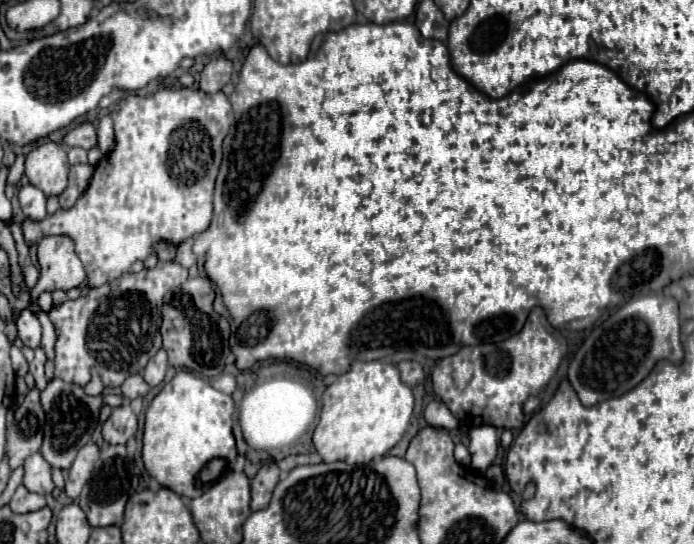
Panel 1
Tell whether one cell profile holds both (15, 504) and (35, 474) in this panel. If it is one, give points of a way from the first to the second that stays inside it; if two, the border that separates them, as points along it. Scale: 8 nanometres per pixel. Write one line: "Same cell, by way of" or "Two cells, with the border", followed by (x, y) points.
Two cells, with the border (23, 485), (30, 492), (35, 492), (36, 494), (41, 494), (42, 496), (48, 498)

